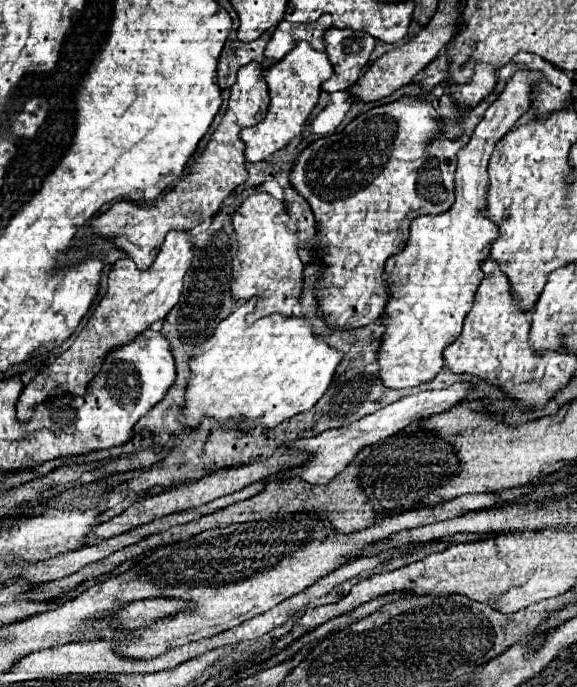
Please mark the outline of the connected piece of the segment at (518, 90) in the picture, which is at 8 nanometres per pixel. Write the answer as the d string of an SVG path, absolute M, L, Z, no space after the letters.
M516 70L514 76L506 82L502 94L488 106L484 118L472 132L472 138L466 146L458 150L458 168L454 176L456 184L456 200L448 212L440 214L424 214L412 220L410 224L410 238L404 246L402 252L394 254L386 262L386 274L390 286L392 300L388 300L384 308L384 316L388 322L388 328L382 336L382 348L378 354L380 362L380 378L388 388L408 388L408 386L418 386L422 382L432 380L442 368L444 368L444 358L442 350L454 342L460 332L462 332L462 322L472 308L474 292L482 280L482 268L480 264L488 258L490 246L500 234L498 226L492 222L492 218L482 216L484 202L486 202L486 184L488 184L488 160L490 154L496 146L496 142L518 122L518 118L532 106L532 88L544 78L542 72L538 70Z

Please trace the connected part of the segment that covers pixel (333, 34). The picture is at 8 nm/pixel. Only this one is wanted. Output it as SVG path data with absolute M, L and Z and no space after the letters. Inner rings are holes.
M330 28L326 32L326 54L334 66L334 76L322 84L322 90L336 92L356 84L370 60L376 40L366 32Z

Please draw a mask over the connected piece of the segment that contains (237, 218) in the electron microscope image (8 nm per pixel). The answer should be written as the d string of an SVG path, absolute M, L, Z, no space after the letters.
M258 188L248 198L244 198L238 210L232 214L232 224L238 236L232 296L238 300L250 300L252 296L258 296L260 300L252 316L248 316L248 322L254 322L274 312L290 316L292 308L300 302L304 288L304 262L298 254L298 232L288 230L288 220L290 218L286 214L286 204L282 200L272 200L268 192L262 192Z

